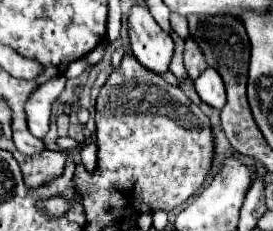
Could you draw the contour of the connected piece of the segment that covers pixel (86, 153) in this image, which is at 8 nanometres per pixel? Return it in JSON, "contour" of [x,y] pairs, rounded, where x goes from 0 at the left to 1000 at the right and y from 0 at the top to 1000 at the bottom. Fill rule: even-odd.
{"contour":[[[311,619],[304,645],[297,645],[297,688],[304,688],[304,714],[341,740],[355,723],[355,636],[348,619]]]}

